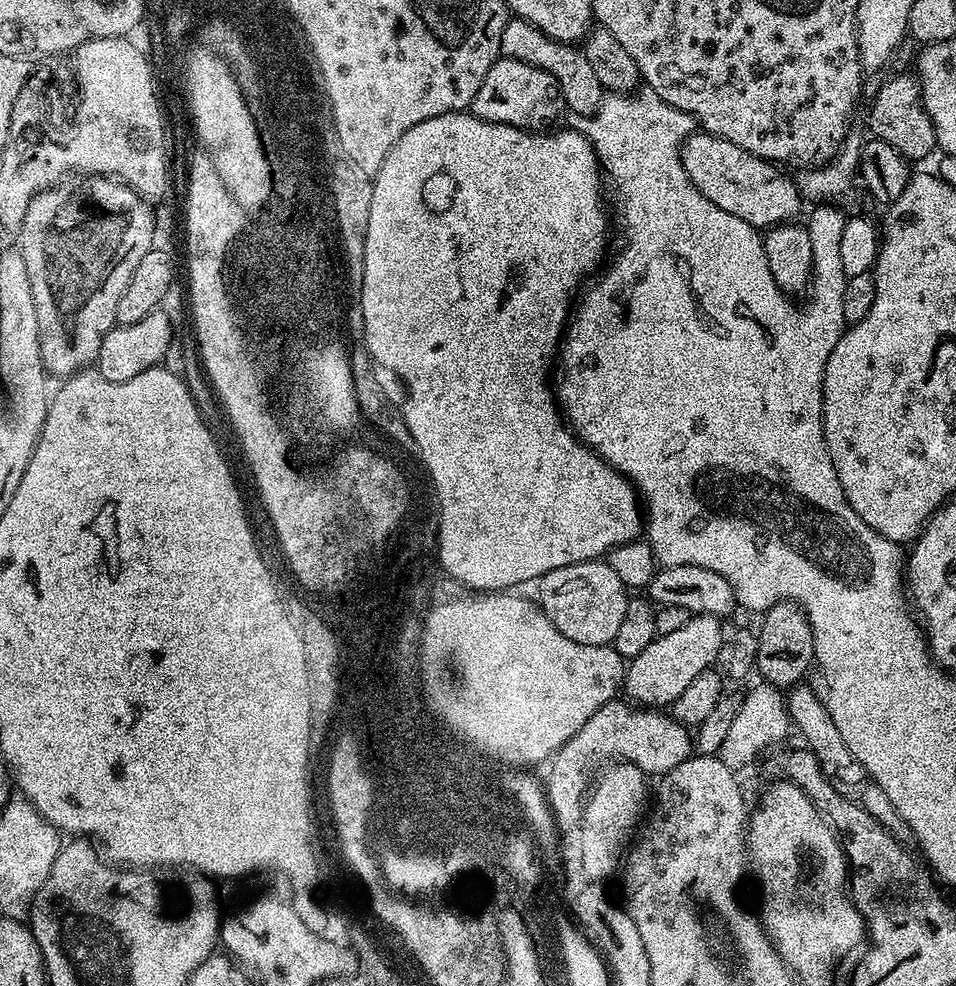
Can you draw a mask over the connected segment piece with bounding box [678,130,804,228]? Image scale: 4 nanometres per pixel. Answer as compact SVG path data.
M697 130L684 140L678 151L690 182L708 201L757 228L787 223L797 217L795 215L804 205L793 179L788 180L769 161L742 150L720 136Z

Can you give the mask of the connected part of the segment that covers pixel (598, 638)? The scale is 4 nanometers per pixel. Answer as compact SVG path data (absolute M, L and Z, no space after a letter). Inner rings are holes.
M603 559L583 560L570 566L562 566L558 570L550 570L538 581L540 587L539 607L549 622L556 627L570 642L578 642L582 646L611 645L618 634L618 626L622 626L622 618L626 614L626 606L630 599L629 589L625 588L622 578L614 574L614 570Z

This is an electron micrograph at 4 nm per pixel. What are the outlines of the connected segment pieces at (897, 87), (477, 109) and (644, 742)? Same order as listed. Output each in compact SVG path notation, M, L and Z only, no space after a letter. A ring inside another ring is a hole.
M915 75L887 77L870 100L870 106L868 128L871 135L901 152L905 160L915 162L937 151L934 126L926 114L924 103L920 101L920 82Z
M498 58L492 63L470 105L472 115L480 120L513 124L525 130L543 129L543 124L559 118L560 108L562 112L560 85L556 80L546 70L514 58Z
M613 698L594 710L582 730L567 737L550 760L552 769L548 772L548 780L546 778L546 791L548 804L561 833L575 833L579 829L586 799L584 760L594 759L599 752L609 752L610 755L617 756L617 761L637 764L649 777L660 778L693 755L694 740L689 729L664 710L637 706L620 698Z

